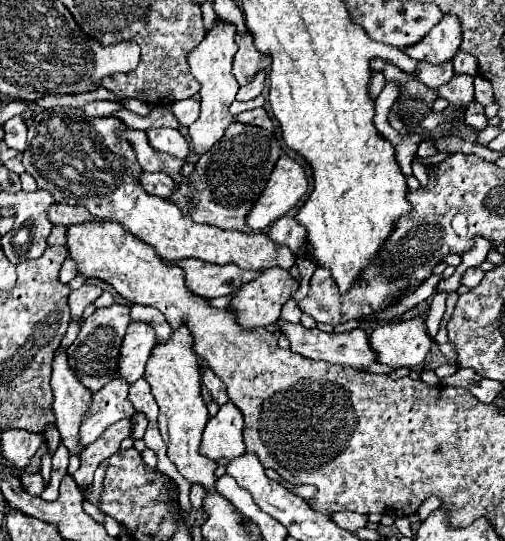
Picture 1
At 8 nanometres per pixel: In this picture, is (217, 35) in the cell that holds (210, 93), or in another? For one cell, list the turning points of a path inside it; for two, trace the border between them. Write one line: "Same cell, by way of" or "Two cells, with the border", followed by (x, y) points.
Same cell, by way of (219, 79), (219, 64)

